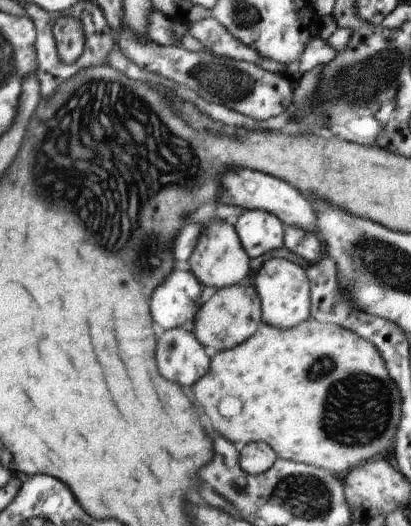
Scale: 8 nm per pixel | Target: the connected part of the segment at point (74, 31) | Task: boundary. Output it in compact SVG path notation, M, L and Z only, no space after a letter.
M62 16L54 24L54 36L58 47L58 58L64 64L74 64L84 54L86 36L84 24L74 16Z

